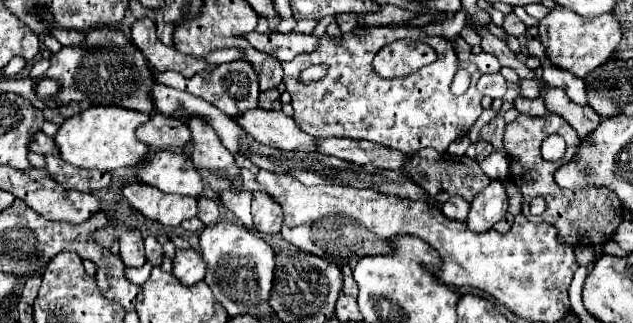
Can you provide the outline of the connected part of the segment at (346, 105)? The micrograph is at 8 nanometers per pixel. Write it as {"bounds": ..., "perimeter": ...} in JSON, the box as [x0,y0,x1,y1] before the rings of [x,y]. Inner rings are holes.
{"bounds":[283,27,481,155],"perimeter":[[[369,27],[361,33],[345,33],[343,35],[343,43],[341,45],[333,45],[333,41],[329,39],[329,35],[321,37],[321,47],[309,55],[301,55],[295,57],[293,61],[283,63],[283,83],[287,87],[287,91],[291,93],[291,105],[295,109],[295,123],[299,125],[299,129],[303,129],[309,135],[315,137],[349,137],[349,139],[367,139],[367,141],[375,141],[381,145],[387,145],[391,149],[401,151],[403,155],[413,155],[415,151],[423,149],[423,147],[433,147],[437,151],[447,151],[447,147],[457,141],[459,137],[467,135],[471,125],[477,121],[477,117],[481,115],[481,93],[475,89],[475,83],[479,79],[479,69],[475,63],[467,65],[467,71],[471,75],[471,87],[461,95],[455,97],[449,91],[451,79],[455,75],[455,71],[459,69],[459,61],[457,55],[451,47],[451,43],[447,43],[443,37],[425,37],[421,33],[421,29],[411,29],[411,27]],[[397,39],[415,39],[415,41],[425,41],[427,45],[431,45],[437,53],[437,59],[427,65],[421,67],[419,73],[411,73],[407,77],[397,77],[397,79],[381,79],[379,75],[373,73],[371,69],[371,61],[375,57],[375,53],[387,45],[393,43]],[[310,64],[326,64],[329,65],[327,75],[315,83],[309,85],[301,85],[299,83],[299,73],[308,68]]]}

